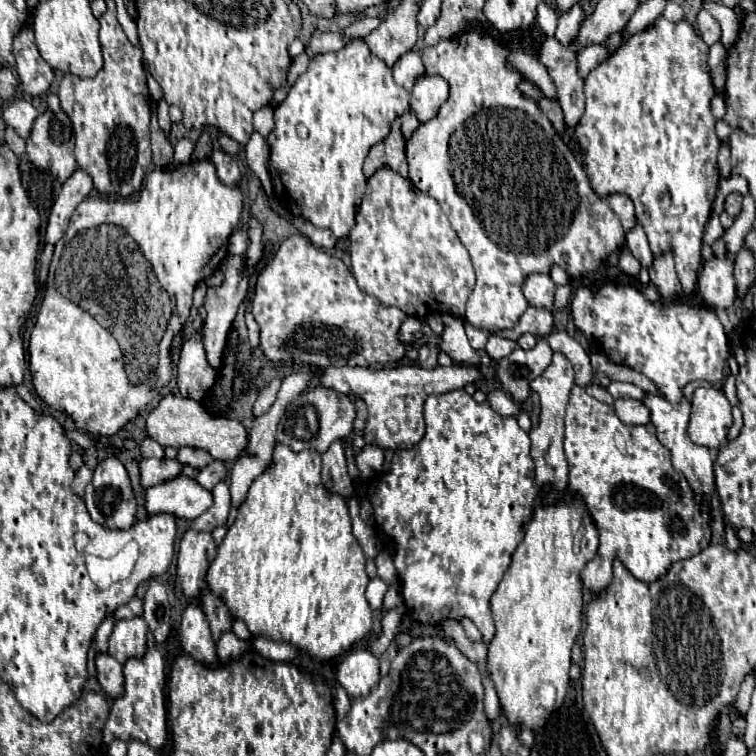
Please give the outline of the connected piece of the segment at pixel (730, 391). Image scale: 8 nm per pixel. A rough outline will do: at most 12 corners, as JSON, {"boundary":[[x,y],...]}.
{"boundary":[[729,374],[724,394],[732,405],[738,405],[736,377]]}

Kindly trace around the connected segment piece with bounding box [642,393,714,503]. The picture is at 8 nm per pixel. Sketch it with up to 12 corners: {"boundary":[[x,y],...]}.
{"boundary":[[646,393],[650,423],[694,501],[714,491],[712,455],[686,433],[690,403]]}

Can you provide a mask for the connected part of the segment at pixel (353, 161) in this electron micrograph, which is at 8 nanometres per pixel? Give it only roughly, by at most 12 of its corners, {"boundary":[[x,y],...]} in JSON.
{"boundary":[[362,39],[318,53],[274,111],[294,217],[346,237],[362,163],[410,93]]}

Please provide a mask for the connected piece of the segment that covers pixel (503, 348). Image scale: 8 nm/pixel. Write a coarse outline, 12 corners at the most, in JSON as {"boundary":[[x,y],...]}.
{"boundary":[[490,335],[486,351],[500,361],[518,349],[518,341]]}

